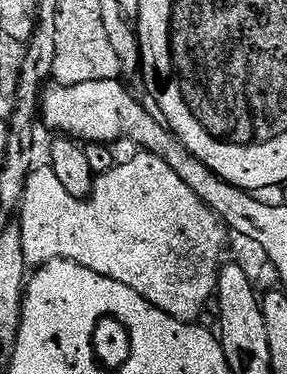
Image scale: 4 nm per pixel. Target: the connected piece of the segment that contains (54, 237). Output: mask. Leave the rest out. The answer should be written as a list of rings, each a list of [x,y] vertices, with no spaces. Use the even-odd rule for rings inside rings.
[[[141,150],[138,153],[138,156],[131,157],[126,164],[121,164],[118,168],[103,173],[102,176],[100,173],[93,181],[92,192],[83,200],[76,200],[76,198],[67,194],[67,190],[63,190],[63,182],[59,182],[59,178],[55,178],[55,170],[51,166],[44,166],[45,168],[34,167],[25,183],[25,193],[19,205],[19,213],[21,212],[19,227],[21,229],[21,245],[25,255],[25,263],[29,266],[40,266],[49,263],[50,260],[70,260],[79,266],[87,266],[87,270],[95,270],[95,274],[103,274],[107,278],[131,286],[131,290],[139,293],[144,300],[151,302],[169,316],[174,316],[176,320],[200,321],[202,319],[200,317],[201,311],[204,310],[205,303],[208,300],[210,303],[217,291],[217,273],[220,272],[223,263],[221,255],[225,252],[227,229],[223,221],[197,197],[195,190],[191,190],[191,186],[187,186],[187,182],[183,182],[183,178],[179,178],[179,174],[175,174],[175,170],[171,170],[171,166],[167,166],[167,162],[163,162],[163,158],[159,158],[154,152]]]

